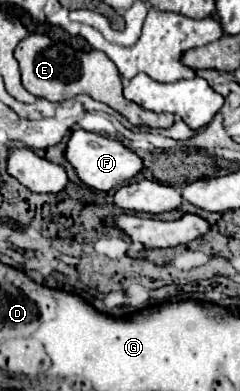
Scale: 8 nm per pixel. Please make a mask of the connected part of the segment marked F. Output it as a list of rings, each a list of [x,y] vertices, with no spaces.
[[[84,129],[72,131],[72,135],[66,143],[66,149],[64,149],[64,157],[74,167],[78,179],[84,185],[98,189],[98,191],[110,191],[114,187],[122,185],[124,181],[132,179],[142,169],[140,157],[134,151],[126,149],[120,141],[110,139],[110,137],[102,137],[98,133],[90,133]]]

